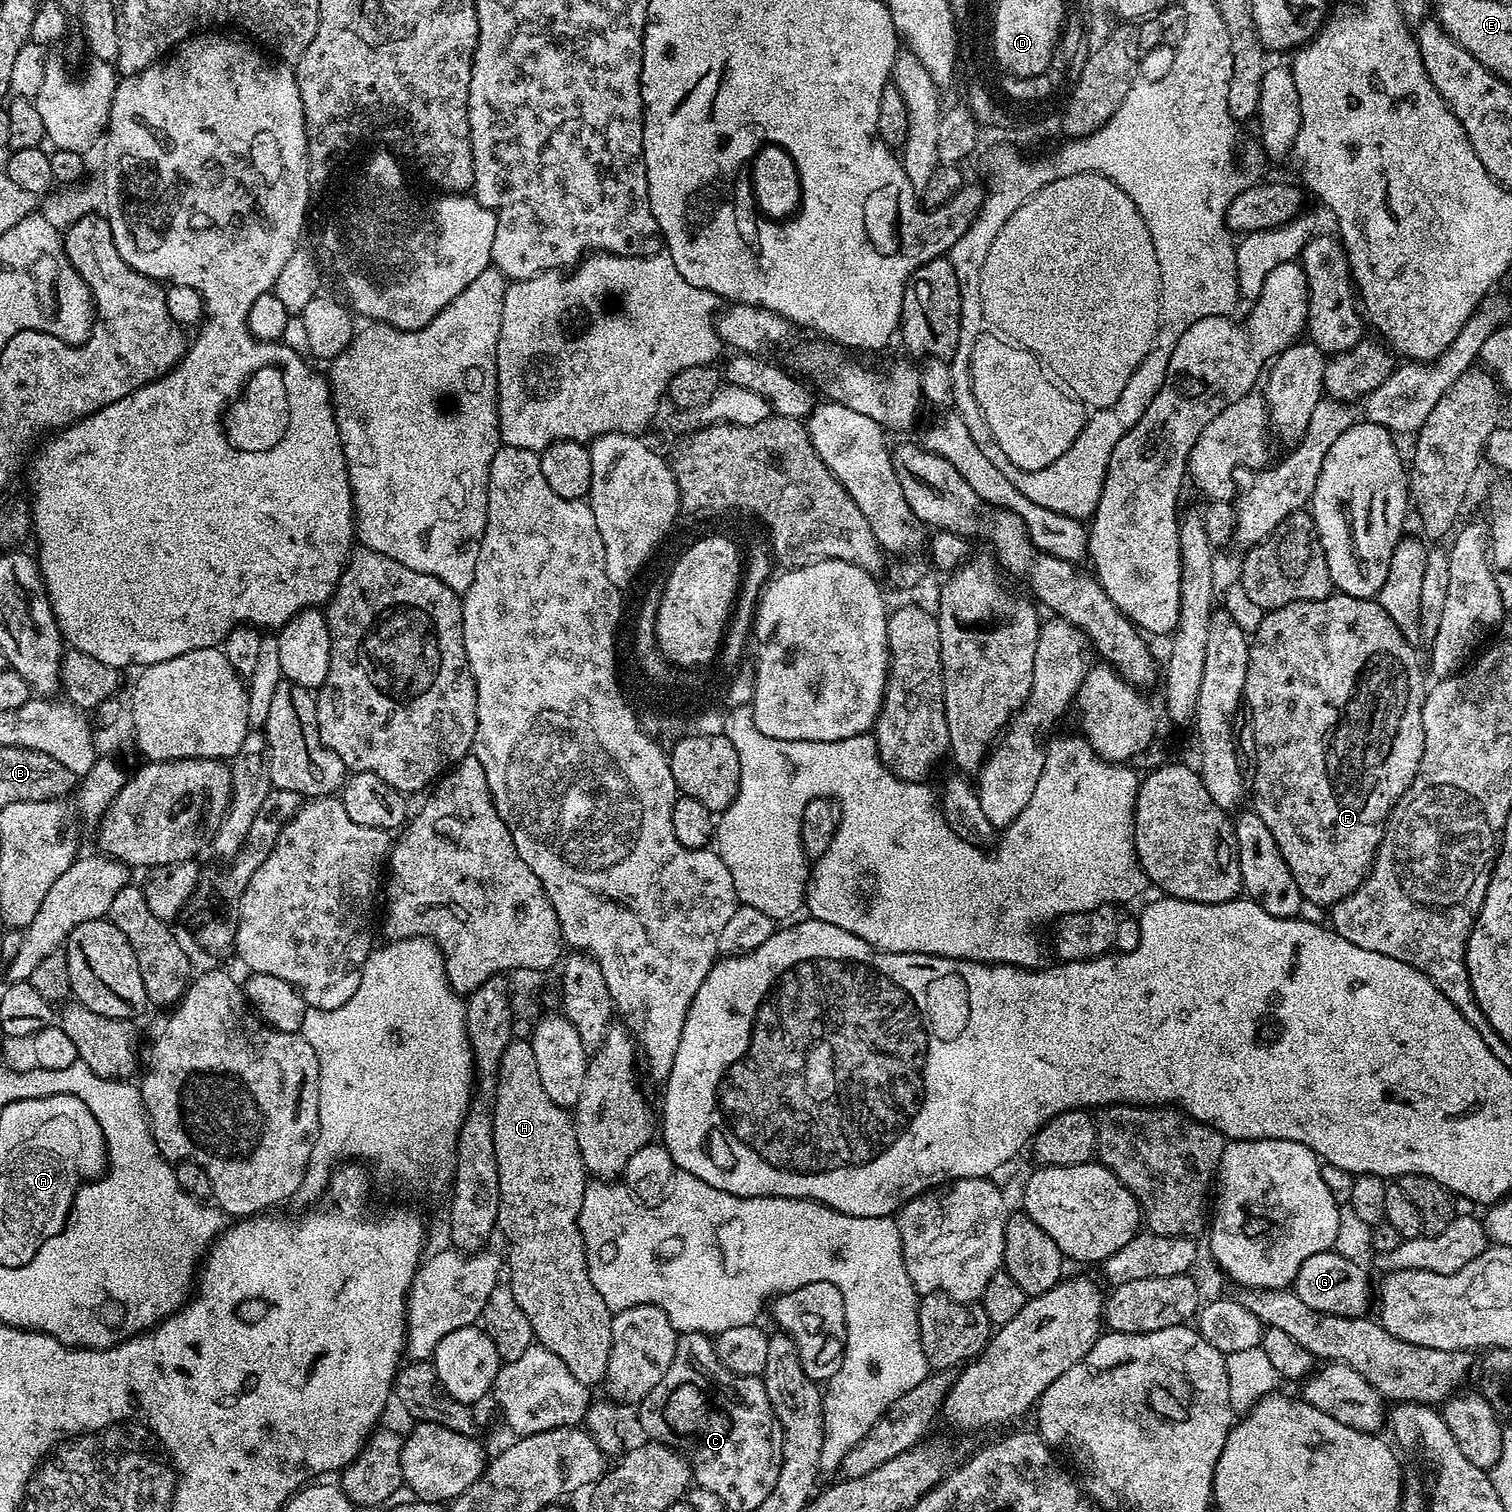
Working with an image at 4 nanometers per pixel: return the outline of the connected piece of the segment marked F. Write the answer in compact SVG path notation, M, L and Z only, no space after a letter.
M1333 594L1321 600L1290 602L1281 608L1265 611L1261 625L1251 637L1249 668L1246 670L1243 693L1243 703L1246 708L1248 704L1248 712L1252 715L1252 744L1256 747L1256 773L1250 776L1250 808L1258 814L1258 818L1262 818L1262 822L1266 822L1270 834L1274 834L1274 842L1278 842L1278 850L1282 850L1282 858L1286 858L1286 866L1290 866L1294 882L1298 882L1301 897L1307 903L1309 900L1312 904L1331 906L1358 890L1376 863L1376 851L1384 836L1388 815L1418 774L1424 753L1422 706L1426 695L1426 672L1424 668L1420 669L1416 651L1414 645L1400 633L1398 626L1394 626L1390 614L1382 610L1379 602L1375 599L1350 598L1343 594Z

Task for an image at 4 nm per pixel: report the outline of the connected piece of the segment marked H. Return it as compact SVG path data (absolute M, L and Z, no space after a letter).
M513 1038L498 1062L492 1133L494 1158L498 1166L496 1226L499 1235L504 1235L507 1287L511 1288L518 1307L530 1322L535 1343L558 1354L578 1382L585 1386L599 1385L610 1362L610 1326L614 1312L606 1306L602 1294L594 1290L594 1282L590 1282L586 1266L584 1241L580 1233L586 1169L582 1162L582 1150L578 1150L573 1117L552 1102L543 1090L534 1050L527 1039Z

